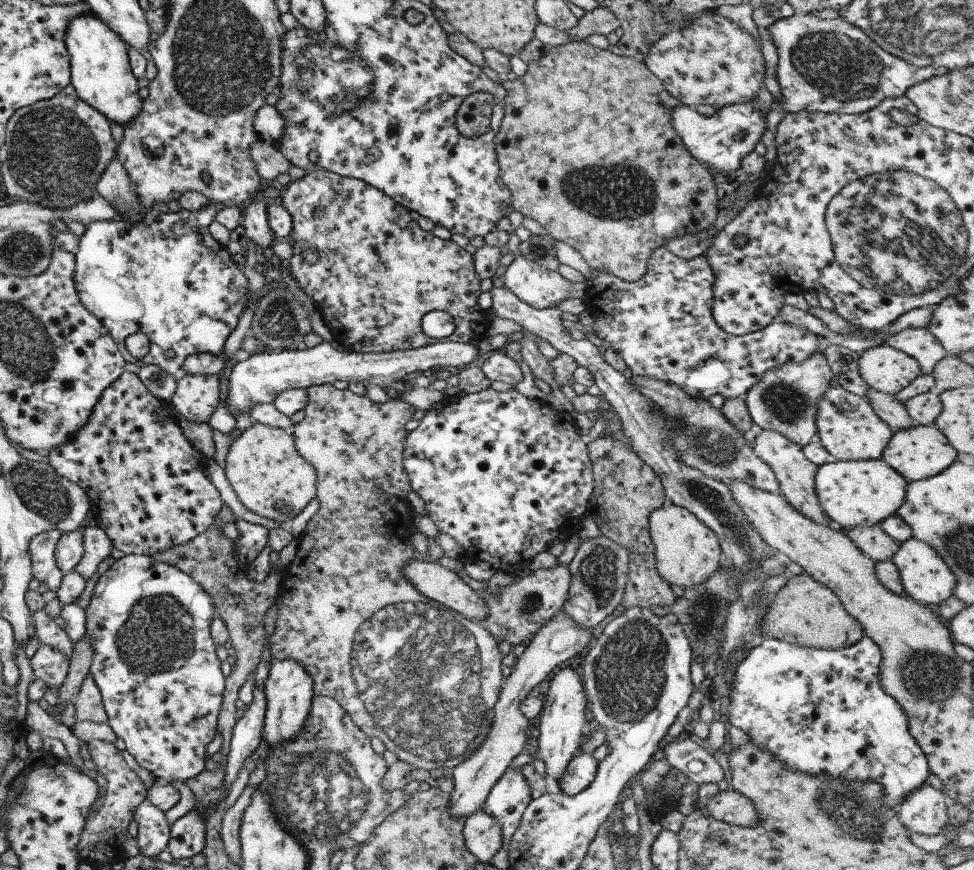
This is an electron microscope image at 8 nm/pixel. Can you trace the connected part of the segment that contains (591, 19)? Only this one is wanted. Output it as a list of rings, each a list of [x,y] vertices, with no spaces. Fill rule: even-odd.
[[[599,6],[592,12],[585,12],[578,24],[574,28],[566,31],[570,40],[574,42],[586,41],[589,36],[601,35],[608,36],[616,28],[621,26],[619,13],[613,13],[609,8]]]

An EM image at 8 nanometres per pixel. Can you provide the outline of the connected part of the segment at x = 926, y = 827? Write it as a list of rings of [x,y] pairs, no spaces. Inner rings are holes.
[[[929,783],[922,784],[898,805],[900,822],[910,833],[939,834],[948,822],[949,802],[943,791]]]

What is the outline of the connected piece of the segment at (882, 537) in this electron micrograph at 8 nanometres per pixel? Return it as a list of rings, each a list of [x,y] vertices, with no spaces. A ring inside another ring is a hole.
[[[880,525],[855,526],[847,535],[874,562],[891,561],[900,550],[901,544],[886,534]]]

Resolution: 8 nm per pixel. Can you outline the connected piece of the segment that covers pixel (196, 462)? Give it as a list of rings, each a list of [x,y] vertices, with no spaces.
[[[129,371],[122,372],[120,378],[118,378],[114,384],[109,384],[108,388],[104,390],[102,396],[100,396],[100,400],[98,400],[98,404],[96,404],[94,410],[92,410],[88,424],[86,424],[84,428],[80,428],[80,432],[76,432],[73,437],[69,437],[64,444],[60,444],[60,448],[54,448],[52,452],[46,455],[48,456],[48,462],[50,462],[52,468],[54,468],[60,476],[67,478],[70,482],[78,484],[80,488],[84,489],[84,492],[90,499],[93,514],[100,520],[99,527],[108,534],[108,538],[112,540],[114,548],[122,550],[126,555],[150,555],[154,554],[154,552],[162,552],[176,545],[190,542],[199,534],[206,532],[206,530],[214,524],[218,512],[222,510],[224,505],[220,498],[220,492],[218,492],[208,477],[206,477],[205,468],[208,463],[207,460],[192,446],[192,443],[186,438],[180,426],[178,426],[173,416],[171,405],[156,398],[150,390],[142,384],[142,380],[138,378],[138,375]]]

